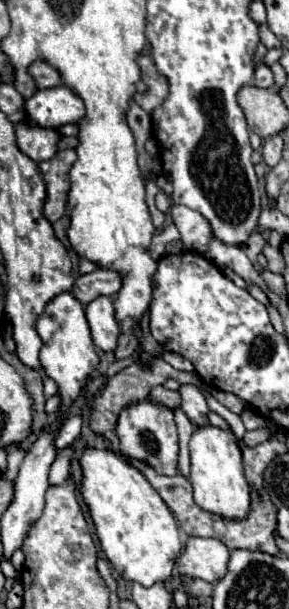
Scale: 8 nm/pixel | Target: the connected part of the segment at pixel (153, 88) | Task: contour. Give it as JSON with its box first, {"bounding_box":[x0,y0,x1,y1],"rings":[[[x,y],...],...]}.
{"bounding_box":[135,55,169,115],"rings":[[[139,55],[139,65],[141,65],[143,81],[147,85],[147,93],[135,95],[135,101],[139,103],[139,107],[147,115],[153,115],[153,111],[157,107],[161,107],[163,101],[169,95],[169,81],[167,81],[167,77],[163,77],[157,71],[157,67],[155,67],[155,63],[153,63],[153,59],[149,55]]]}

